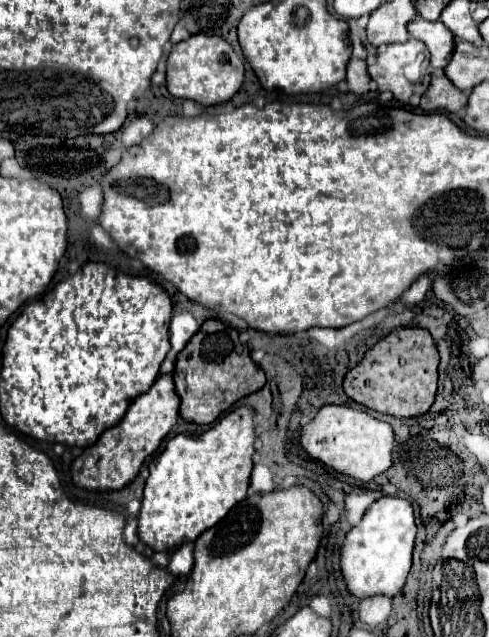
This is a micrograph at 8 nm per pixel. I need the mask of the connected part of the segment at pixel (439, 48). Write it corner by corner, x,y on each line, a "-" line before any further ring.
416,17
408,23
408,33
414,39
426,43
432,55
430,65
434,69
444,69
448,65
454,51
454,35
442,21
426,21
422,17

